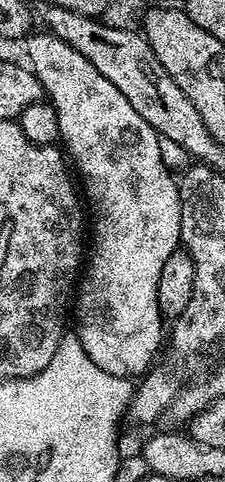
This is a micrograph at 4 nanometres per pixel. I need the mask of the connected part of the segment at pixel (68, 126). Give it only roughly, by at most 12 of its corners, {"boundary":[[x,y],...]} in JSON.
{"boundary":[[48,31],[28,61],[92,204],[76,329],[139,379],[180,245],[162,141]]}

